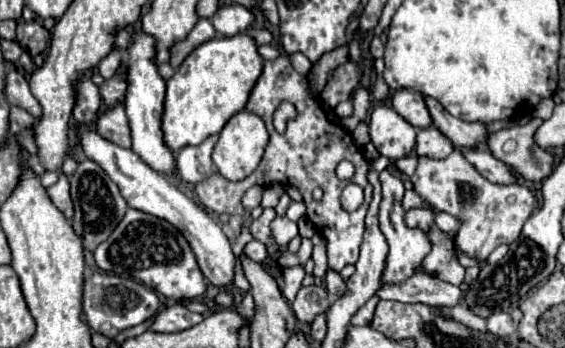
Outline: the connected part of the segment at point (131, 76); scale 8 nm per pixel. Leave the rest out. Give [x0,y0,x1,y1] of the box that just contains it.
[124,31,176,173]

